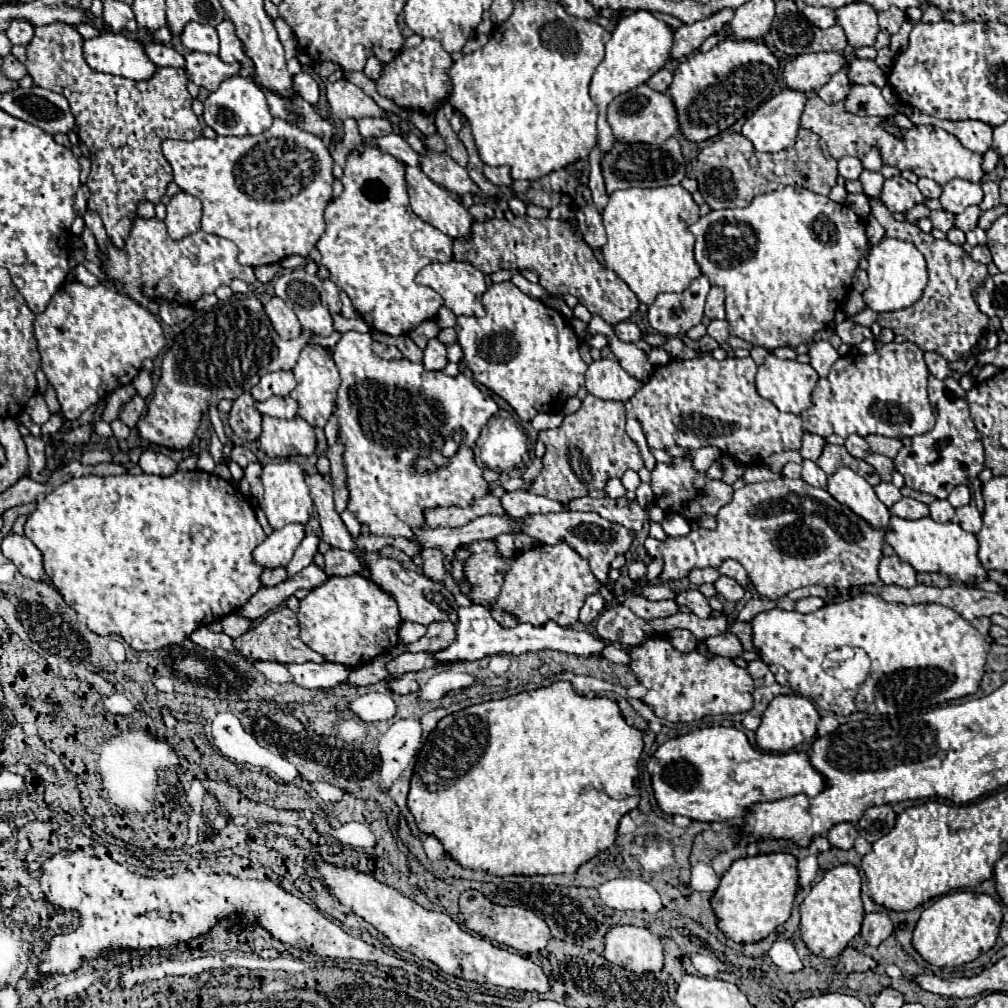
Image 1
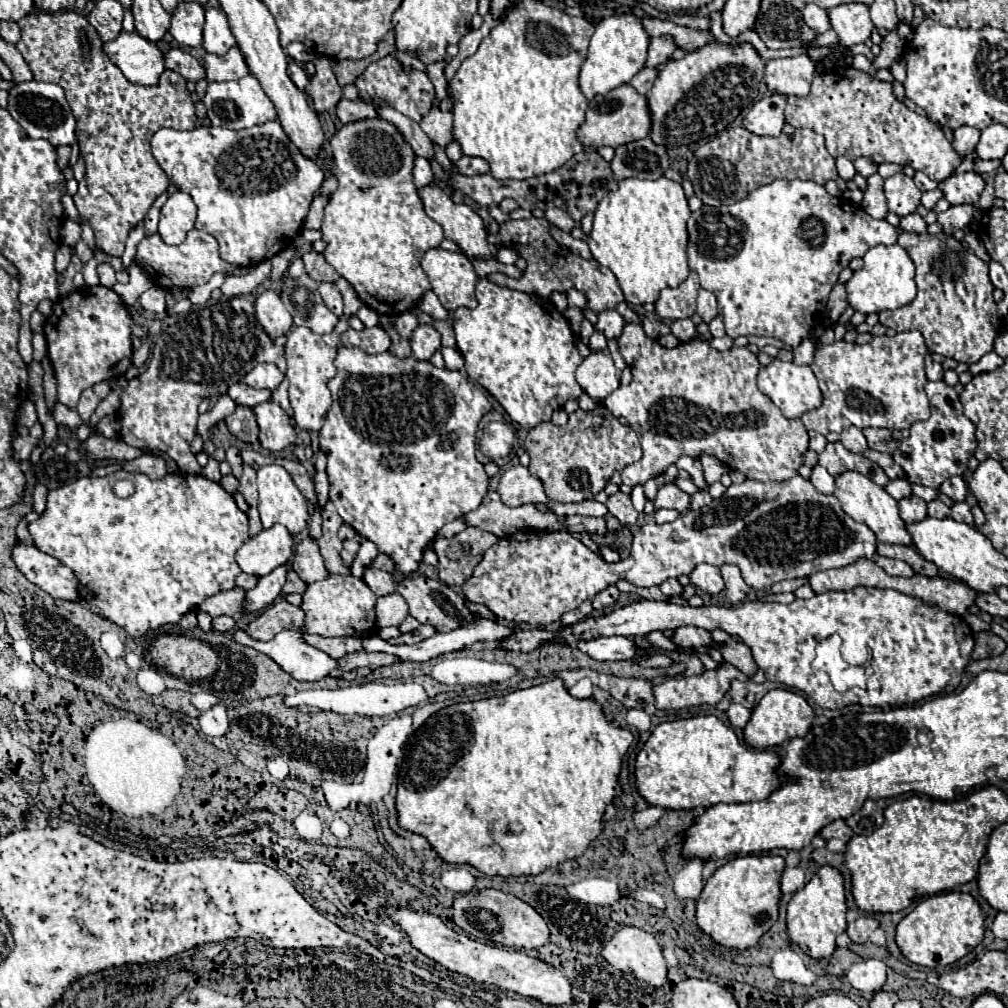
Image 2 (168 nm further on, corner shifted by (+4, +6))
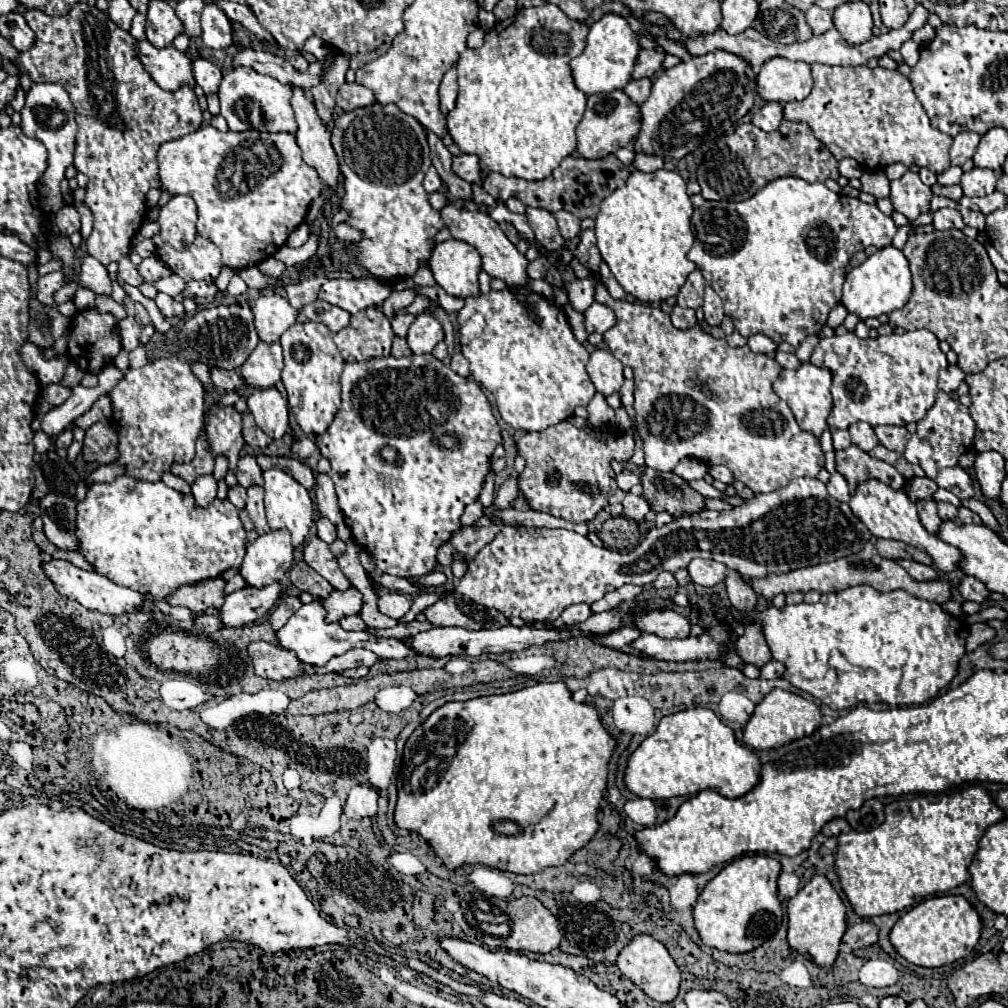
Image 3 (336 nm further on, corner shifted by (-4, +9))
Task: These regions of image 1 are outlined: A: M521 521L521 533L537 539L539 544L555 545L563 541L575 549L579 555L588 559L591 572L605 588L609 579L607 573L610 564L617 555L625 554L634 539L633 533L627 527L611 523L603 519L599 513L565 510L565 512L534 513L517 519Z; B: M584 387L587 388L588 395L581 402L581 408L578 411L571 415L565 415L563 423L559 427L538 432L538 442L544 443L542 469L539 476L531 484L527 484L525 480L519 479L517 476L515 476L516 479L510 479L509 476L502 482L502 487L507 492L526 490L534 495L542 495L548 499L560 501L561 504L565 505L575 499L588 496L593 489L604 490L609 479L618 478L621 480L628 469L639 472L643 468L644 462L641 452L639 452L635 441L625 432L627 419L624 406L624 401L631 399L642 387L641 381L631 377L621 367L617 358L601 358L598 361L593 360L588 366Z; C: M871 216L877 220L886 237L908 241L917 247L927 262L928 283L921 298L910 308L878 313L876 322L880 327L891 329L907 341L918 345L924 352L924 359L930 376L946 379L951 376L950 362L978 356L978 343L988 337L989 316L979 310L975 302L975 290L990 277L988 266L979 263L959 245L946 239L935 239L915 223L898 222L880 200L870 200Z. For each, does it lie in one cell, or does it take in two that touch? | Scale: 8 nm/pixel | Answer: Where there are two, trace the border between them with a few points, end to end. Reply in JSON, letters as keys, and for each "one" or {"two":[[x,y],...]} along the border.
{"A":"one","B":{"two":[[588,394],[590,393],[605,400],[613,399],[623,402]]},"C":{"two":[[924,352],[934,351],[949,362]]}}

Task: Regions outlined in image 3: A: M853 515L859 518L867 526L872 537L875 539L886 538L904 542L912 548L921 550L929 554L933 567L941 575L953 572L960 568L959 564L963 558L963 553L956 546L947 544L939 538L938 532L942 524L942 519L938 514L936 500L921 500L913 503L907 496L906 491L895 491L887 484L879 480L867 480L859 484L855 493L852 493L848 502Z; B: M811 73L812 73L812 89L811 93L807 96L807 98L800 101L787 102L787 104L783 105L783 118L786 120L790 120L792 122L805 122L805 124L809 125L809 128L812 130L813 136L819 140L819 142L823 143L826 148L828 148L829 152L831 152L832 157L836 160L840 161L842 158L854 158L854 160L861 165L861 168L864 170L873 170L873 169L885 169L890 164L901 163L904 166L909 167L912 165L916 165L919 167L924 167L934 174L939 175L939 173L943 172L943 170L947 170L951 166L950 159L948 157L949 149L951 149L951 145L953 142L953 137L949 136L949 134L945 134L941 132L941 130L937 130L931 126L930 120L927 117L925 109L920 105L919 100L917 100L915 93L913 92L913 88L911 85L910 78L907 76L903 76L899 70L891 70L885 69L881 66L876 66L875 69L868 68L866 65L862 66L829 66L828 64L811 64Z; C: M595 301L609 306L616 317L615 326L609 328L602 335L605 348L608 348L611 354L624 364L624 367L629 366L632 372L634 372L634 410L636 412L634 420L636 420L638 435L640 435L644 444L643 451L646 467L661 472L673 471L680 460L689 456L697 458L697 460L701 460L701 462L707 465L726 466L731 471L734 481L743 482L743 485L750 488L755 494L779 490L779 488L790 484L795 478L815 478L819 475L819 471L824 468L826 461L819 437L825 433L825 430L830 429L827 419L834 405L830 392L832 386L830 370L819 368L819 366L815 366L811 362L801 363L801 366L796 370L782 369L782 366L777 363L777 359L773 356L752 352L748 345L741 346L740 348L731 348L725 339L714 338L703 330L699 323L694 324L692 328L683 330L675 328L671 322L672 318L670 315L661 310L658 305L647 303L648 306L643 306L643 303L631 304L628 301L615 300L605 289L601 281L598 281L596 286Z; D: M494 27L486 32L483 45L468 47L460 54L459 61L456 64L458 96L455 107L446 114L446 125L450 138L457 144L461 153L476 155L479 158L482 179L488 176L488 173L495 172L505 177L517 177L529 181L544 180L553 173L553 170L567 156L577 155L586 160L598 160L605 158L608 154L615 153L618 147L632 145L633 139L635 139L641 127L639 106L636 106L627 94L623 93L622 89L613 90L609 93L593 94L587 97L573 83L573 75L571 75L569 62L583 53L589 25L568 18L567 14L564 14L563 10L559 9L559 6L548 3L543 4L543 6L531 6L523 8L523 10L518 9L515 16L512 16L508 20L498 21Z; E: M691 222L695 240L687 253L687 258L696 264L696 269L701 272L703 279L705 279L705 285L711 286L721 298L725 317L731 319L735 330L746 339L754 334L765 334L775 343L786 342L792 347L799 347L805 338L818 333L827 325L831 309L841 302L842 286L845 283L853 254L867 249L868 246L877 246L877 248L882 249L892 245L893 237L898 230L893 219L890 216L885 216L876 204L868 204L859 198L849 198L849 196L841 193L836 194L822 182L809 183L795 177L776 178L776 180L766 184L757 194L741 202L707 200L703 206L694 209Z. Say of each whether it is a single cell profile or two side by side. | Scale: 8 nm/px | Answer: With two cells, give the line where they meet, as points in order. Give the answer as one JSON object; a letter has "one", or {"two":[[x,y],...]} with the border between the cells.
{"A":{"two":[[916,503],[916,510],[921,523],[931,533],[937,535]]},"B":"one","C":{"two":[[782,369],[771,385],[772,389],[788,406],[796,422],[818,439]]},"D":{"two":[[587,97],[582,117],[575,129],[576,146],[574,154]]},"E":"one"}

